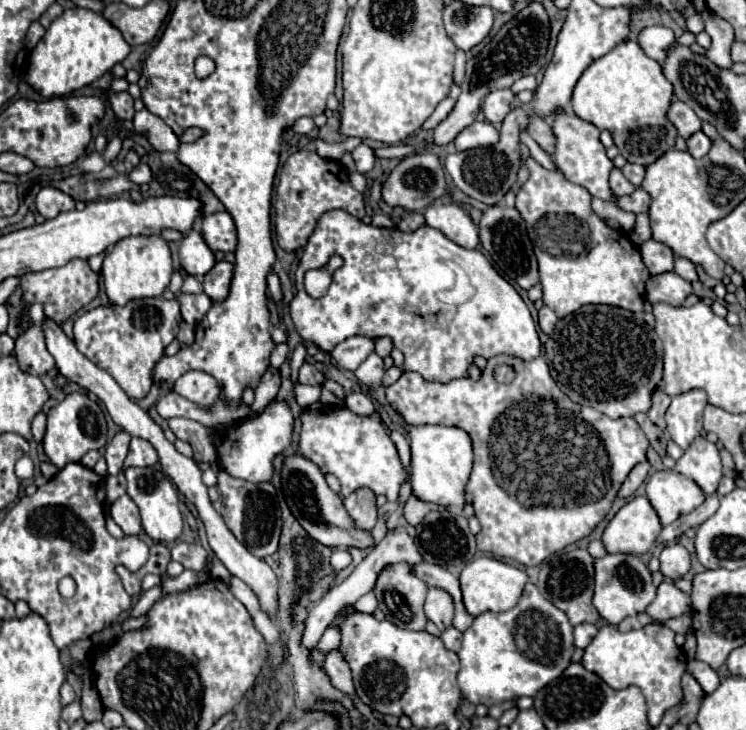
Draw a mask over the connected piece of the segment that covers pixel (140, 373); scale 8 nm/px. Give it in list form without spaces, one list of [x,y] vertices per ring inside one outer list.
[[[165,298],[131,300],[125,306],[97,306],[73,324],[73,340],[77,350],[95,366],[107,370],[123,392],[133,398],[145,398],[151,390],[153,366],[163,356],[165,348],[175,340],[181,324],[179,302]]]

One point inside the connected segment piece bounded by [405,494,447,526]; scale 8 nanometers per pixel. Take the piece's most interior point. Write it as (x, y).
(415, 510)

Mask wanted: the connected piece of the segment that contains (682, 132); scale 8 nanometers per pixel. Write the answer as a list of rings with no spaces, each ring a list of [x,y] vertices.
[[[673,98],[667,116],[677,126],[677,132],[683,138],[689,138],[691,134],[701,130],[701,120],[697,118],[697,114],[691,110],[691,106],[687,106],[685,102],[679,102],[677,98]]]

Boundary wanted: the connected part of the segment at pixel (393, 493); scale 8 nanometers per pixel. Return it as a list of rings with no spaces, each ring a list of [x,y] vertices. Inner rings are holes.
[[[331,406],[327,414],[311,414],[311,410],[301,410],[299,420],[299,454],[315,462],[323,474],[337,476],[343,486],[343,498],[357,488],[369,488],[373,494],[383,494],[389,502],[397,500],[399,486],[407,472],[401,466],[397,448],[389,438],[379,412],[359,416],[345,406]]]

